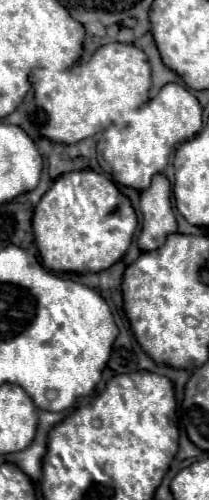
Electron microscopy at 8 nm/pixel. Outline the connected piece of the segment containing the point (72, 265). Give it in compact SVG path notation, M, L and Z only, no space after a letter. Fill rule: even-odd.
M79 170L61 174L43 194L33 214L35 244L43 264L55 272L101 272L119 262L137 228L131 202L99 172ZM91 174L91 176L87 176Z

